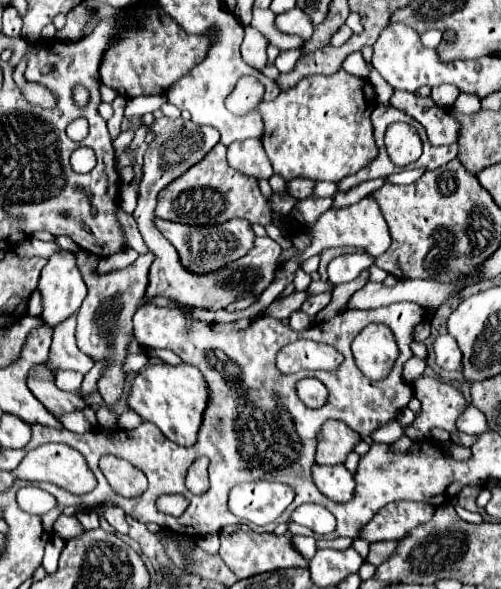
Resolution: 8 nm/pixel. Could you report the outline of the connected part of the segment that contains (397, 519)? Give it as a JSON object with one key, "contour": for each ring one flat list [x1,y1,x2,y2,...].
{"contour":[[394,502,384,506,372,522,362,530,360,538,368,542,400,540,418,524,428,522,434,516,434,508,424,502]]}

